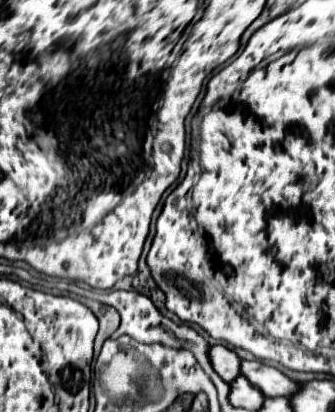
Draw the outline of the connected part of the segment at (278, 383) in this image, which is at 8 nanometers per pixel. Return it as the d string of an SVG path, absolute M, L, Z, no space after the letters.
M242 360L240 362L240 374L246 376L250 380L250 384L254 384L254 388L258 388L264 396L290 396L292 392L296 392L298 384L294 380L290 380L286 374L282 374L280 370L266 366L258 360Z

